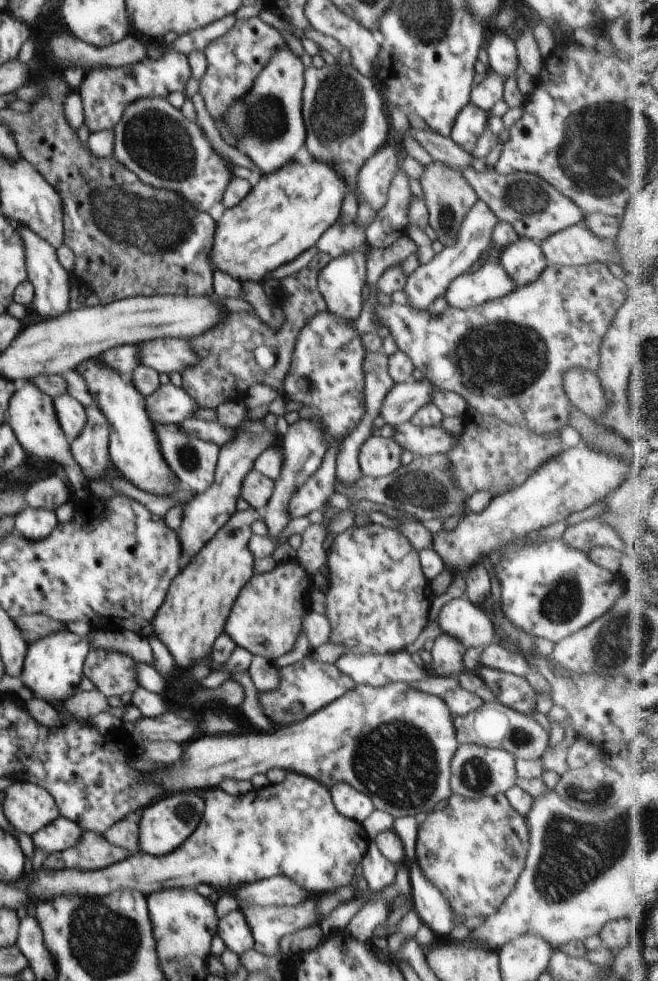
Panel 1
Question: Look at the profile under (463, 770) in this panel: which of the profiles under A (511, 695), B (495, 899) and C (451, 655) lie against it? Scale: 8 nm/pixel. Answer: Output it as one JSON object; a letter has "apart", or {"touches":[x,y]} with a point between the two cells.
{"A":"apart","B":{"touches":[477,798]},"C":"apart"}

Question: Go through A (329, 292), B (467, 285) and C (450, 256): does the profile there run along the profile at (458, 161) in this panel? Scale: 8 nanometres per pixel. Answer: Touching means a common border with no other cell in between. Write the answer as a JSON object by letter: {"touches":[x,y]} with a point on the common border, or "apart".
{"A":"apart","B":"apart","C":"apart"}

